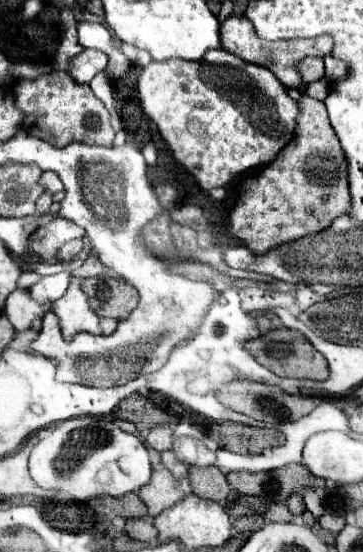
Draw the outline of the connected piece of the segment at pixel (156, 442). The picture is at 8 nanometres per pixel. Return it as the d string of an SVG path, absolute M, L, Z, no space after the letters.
M167 425L155 427L155 429L151 429L151 431L147 433L145 441L147 441L153 449L157 449L157 451L167 451L167 449L171 449L171 445L173 445L173 431L171 431Z

